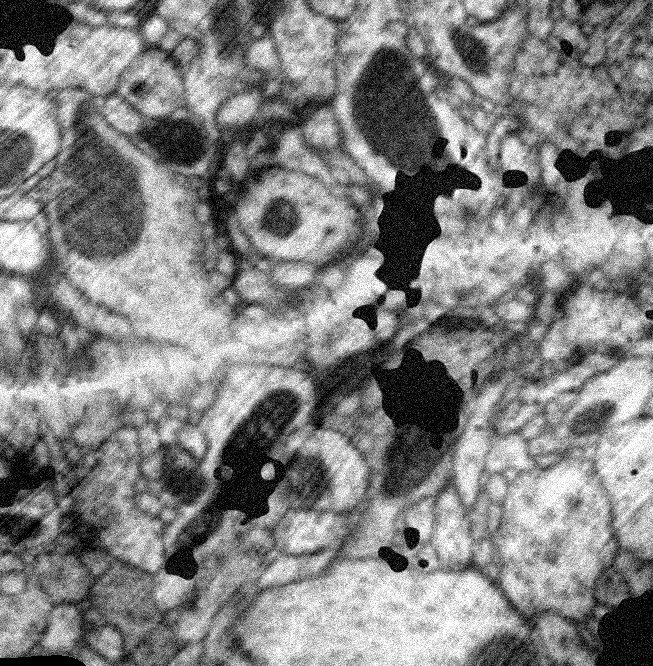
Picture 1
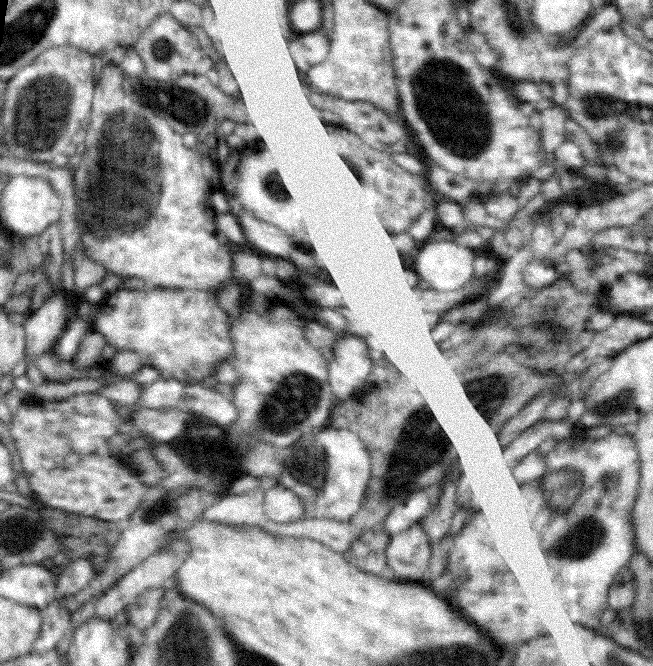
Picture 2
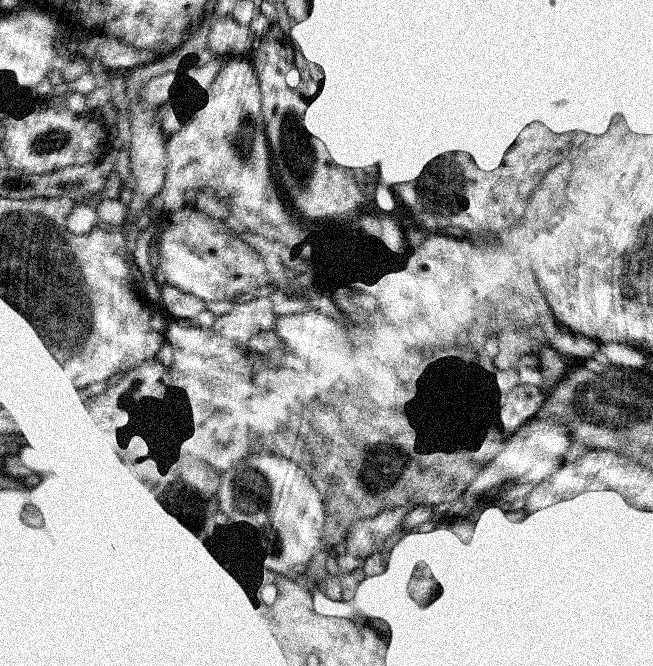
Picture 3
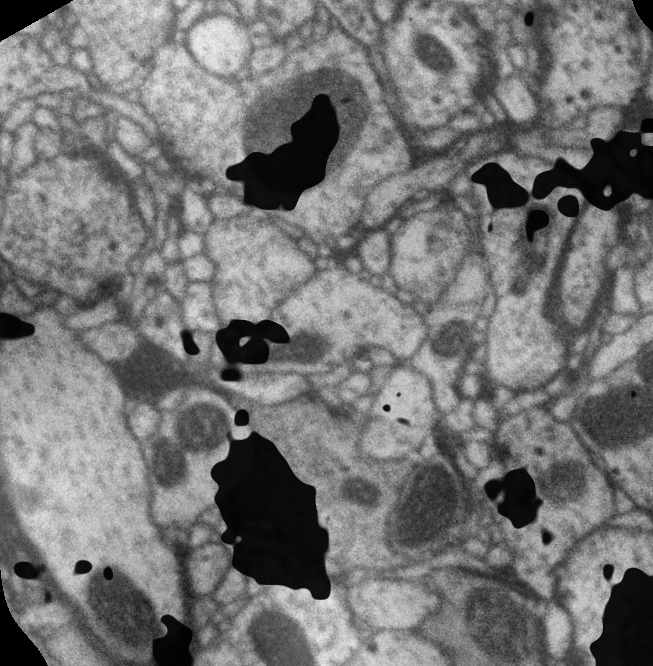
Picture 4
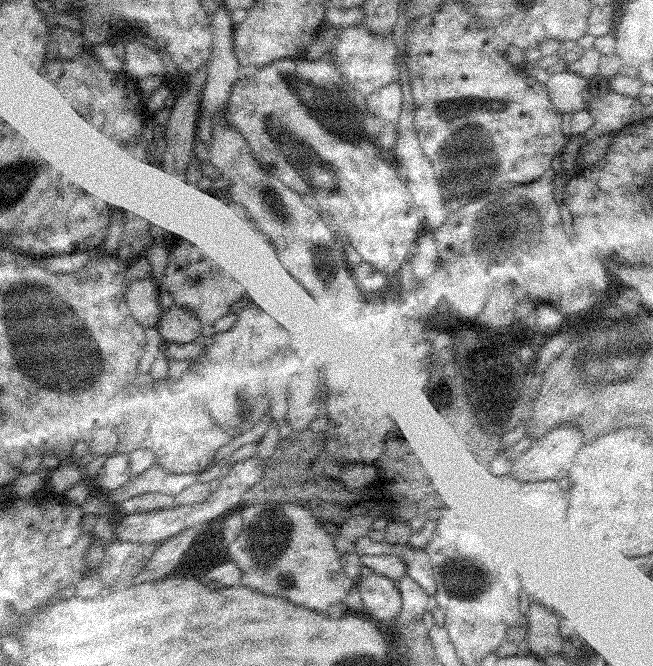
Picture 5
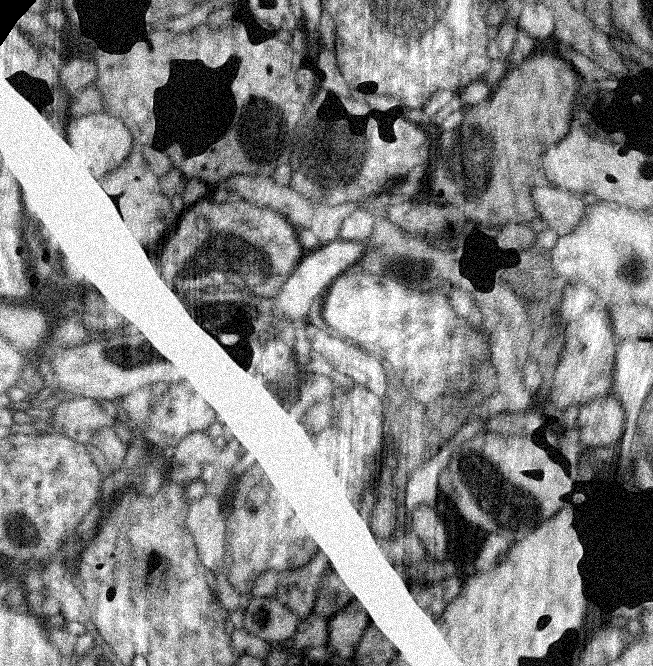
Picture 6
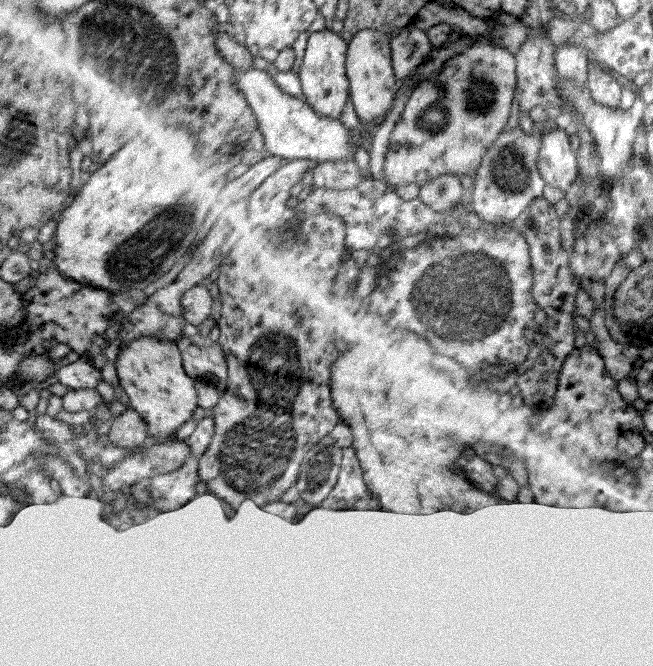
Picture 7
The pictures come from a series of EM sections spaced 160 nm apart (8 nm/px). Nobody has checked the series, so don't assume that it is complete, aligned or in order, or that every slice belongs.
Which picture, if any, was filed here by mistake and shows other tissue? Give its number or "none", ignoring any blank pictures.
7

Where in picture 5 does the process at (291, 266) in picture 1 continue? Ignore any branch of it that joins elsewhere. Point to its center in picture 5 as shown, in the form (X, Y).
(178, 326)

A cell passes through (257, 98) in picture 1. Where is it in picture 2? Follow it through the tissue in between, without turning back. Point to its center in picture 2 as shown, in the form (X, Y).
(308, 49)

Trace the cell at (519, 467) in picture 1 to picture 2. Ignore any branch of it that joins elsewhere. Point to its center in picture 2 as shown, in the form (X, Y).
(516, 451)

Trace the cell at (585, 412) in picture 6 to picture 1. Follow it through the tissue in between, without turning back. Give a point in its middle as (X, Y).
(452, 540)

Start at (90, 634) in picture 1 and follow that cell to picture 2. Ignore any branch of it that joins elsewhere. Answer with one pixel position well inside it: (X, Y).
(78, 572)

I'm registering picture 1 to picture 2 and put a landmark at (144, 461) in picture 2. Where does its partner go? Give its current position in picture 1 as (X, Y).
(158, 499)

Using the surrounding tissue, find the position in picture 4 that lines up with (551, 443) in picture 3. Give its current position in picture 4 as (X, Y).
(435, 612)

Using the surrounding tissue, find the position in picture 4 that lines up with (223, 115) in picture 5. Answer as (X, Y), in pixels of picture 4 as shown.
(521, 176)

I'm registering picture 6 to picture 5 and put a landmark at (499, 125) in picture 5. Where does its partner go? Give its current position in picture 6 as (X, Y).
(256, 73)

